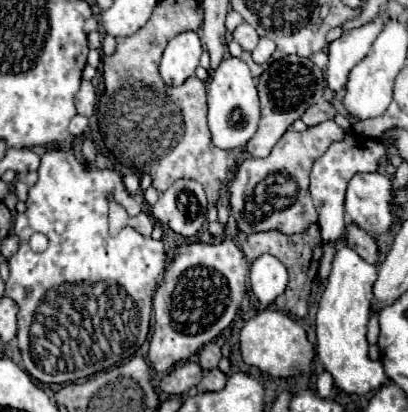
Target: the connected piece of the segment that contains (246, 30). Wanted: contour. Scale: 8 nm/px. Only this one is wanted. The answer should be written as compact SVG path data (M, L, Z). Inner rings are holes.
M243 22L243 26L239 26L239 30L233 32L233 40L237 40L243 50L251 52L257 46L257 42L259 42L259 34L255 32L253 26L249 26L247 22Z

